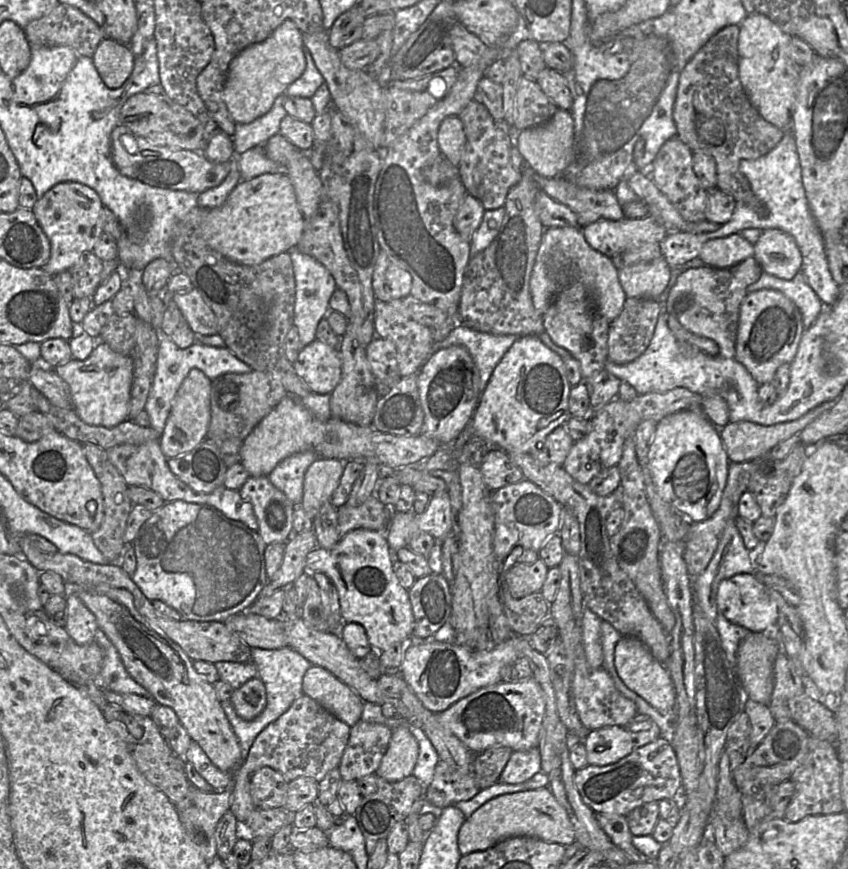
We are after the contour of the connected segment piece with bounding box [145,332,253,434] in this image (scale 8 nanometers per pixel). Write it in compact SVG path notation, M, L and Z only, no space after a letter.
M158 332L159 349L156 371L150 388L145 411L150 419L150 427L162 434L172 409L174 399L184 379L192 369L201 370L210 380L227 373L246 374L253 369L238 359L226 346L218 334L197 337L197 342L188 348L179 348L167 335Z

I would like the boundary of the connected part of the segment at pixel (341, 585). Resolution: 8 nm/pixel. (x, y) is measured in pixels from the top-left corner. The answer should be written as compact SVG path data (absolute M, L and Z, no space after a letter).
M363 528L348 532L331 549L316 547L306 558L305 573L324 573L335 585L343 620L362 625L369 644L381 650L412 639L414 627L408 590L399 583L392 569L393 560L385 533Z

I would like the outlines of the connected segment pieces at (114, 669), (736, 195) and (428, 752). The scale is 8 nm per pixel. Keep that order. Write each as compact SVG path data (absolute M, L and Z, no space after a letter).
M100 628L96 631L95 641L104 653L98 678L102 689L122 694L149 695L148 691L128 673L119 652Z
M729 25L721 30L719 30L715 35L713 35L707 43L692 57L692 59L686 64L683 69L679 84L677 88L677 94L673 109L673 119L677 129L677 137L685 143L692 152L703 152L711 155L716 162L717 170L717 187L728 195L731 195L736 202L743 202L754 211L756 211L761 216L766 216L768 214L768 208L765 203L752 191L751 185L747 177L740 171L739 164L743 159L753 160L757 159L768 152L770 152L784 137L784 130L777 128L773 124L766 121L759 112L750 103L739 78L739 54L738 54L738 38L739 38L740 28L739 25Z
M410 724L409 729L419 744L418 758L412 775L417 777L423 785L425 797L425 789L428 788L433 780L439 756L432 742L421 728Z

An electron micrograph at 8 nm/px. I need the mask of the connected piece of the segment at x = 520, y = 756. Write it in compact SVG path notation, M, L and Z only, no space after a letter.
M538 746L513 751L498 781L505 784L524 783L540 770L541 755Z

